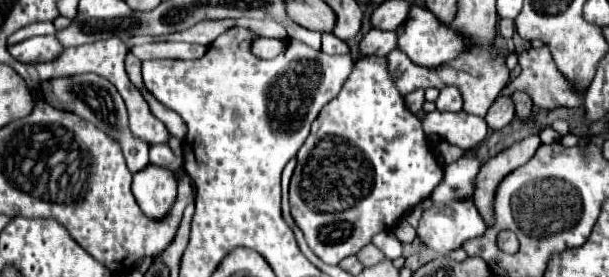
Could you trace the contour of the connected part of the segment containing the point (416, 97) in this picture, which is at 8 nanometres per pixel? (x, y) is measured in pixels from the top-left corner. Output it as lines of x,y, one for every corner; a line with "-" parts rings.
418,89
418,91
412,91
410,95
404,97
406,99
406,105
408,109
416,115
420,109
422,109
422,103
424,103
424,89

